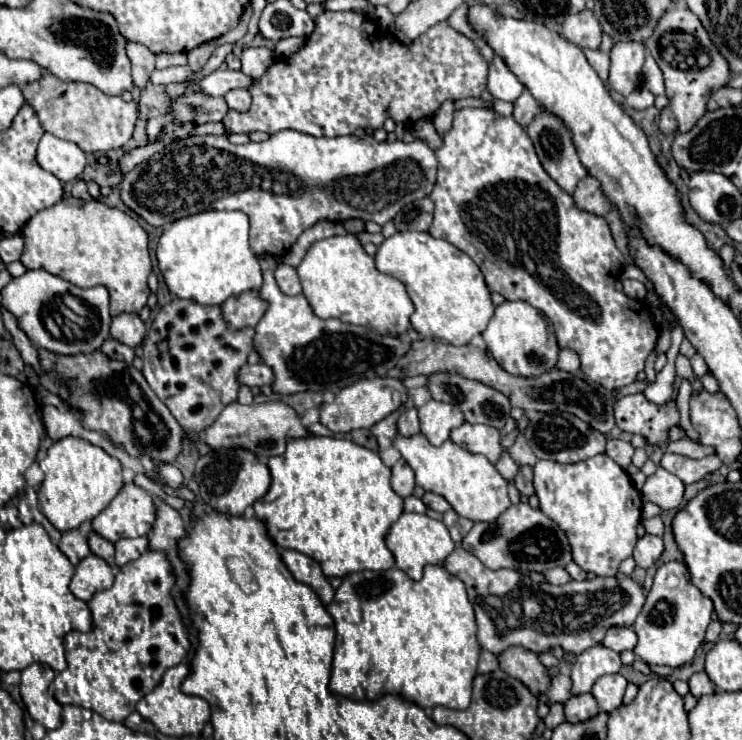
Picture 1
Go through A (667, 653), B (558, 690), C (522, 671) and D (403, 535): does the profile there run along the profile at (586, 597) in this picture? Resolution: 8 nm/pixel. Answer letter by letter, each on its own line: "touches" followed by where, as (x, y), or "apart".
A: touches (641, 609)
B: apart
C: touches (518, 645)
D: touches (449, 554)

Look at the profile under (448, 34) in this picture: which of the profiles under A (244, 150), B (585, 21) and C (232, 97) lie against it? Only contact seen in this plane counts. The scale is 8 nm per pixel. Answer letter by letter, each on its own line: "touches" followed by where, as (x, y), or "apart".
A: touches (310, 133)
B: apart
C: touches (245, 110)

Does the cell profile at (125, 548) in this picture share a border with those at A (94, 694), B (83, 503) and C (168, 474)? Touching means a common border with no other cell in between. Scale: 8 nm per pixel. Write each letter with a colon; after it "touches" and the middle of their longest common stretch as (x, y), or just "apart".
A: touches (134, 559)
B: apart
C: apart

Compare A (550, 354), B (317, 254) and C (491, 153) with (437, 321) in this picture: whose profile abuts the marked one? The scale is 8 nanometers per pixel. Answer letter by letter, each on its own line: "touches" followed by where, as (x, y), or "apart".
A: touches (487, 322)
B: touches (401, 283)
C: touches (467, 255)

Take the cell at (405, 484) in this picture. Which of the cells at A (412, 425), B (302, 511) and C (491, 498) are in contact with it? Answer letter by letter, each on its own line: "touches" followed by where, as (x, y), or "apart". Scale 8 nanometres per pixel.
A: apart
B: touches (391, 486)
C: touches (411, 469)

